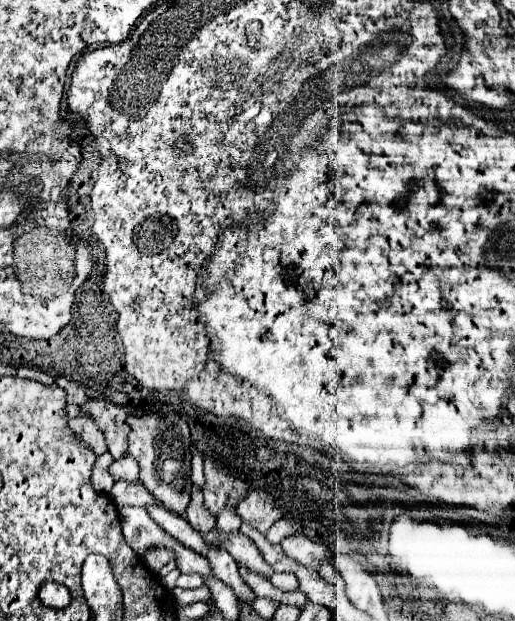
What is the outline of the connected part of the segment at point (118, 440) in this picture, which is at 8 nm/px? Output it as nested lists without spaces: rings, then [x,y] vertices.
[[[103,400],[87,401],[81,406],[81,409],[87,409],[95,418],[100,431],[103,431],[107,451],[115,459],[123,457],[127,453],[127,447],[125,447],[127,411],[123,407],[119,407],[119,405],[115,405],[115,403]]]

